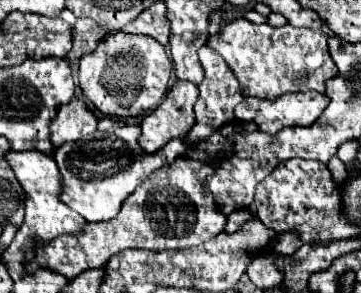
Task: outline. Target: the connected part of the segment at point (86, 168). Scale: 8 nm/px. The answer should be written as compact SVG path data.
M127 125L121 129L113 129L113 131L95 131L91 133L91 137L83 137L75 143L67 143L61 145L59 149L55 149L55 161L59 165L61 177L63 177L63 193L61 193L61 201L71 207L73 211L77 211L85 221L109 221L113 217L117 217L121 203L125 201L127 195L131 195L135 191L135 187L139 187L153 171L161 169L163 165L169 165L169 161L173 161L177 155L189 155L193 159L199 161L207 161L211 163L215 159L215 155L219 153L231 153L231 141L221 137L219 129L207 139L197 143L195 147L187 147L183 143L183 139L173 139L169 141L161 151L149 155L141 149L141 145L137 143L141 135L141 129L135 125Z

